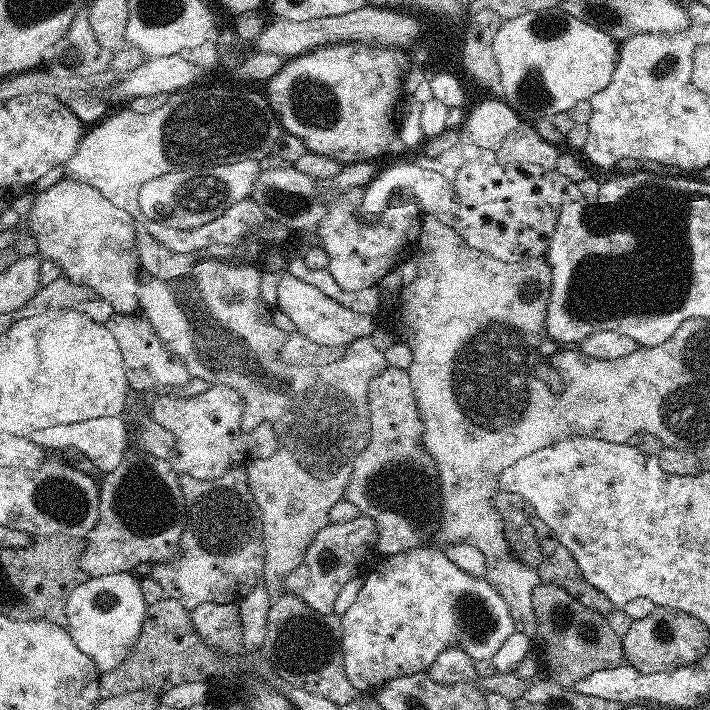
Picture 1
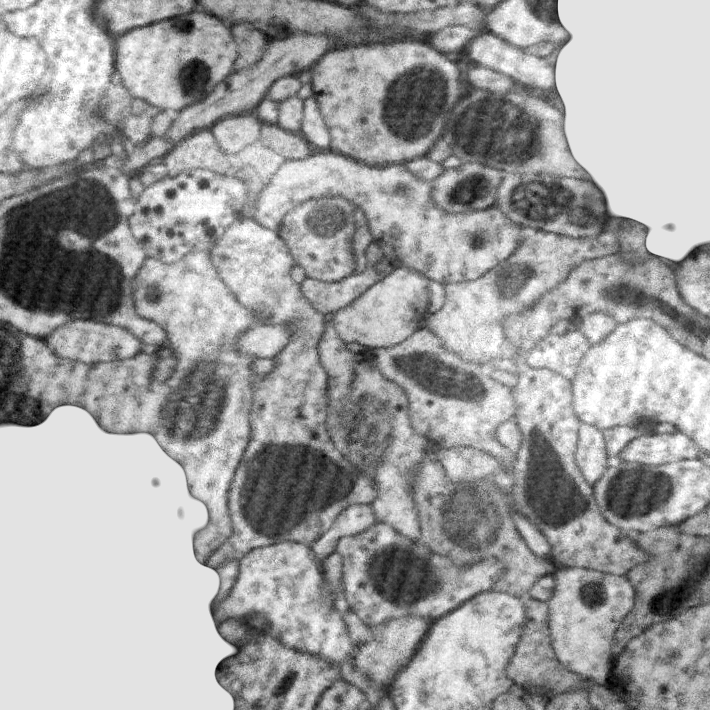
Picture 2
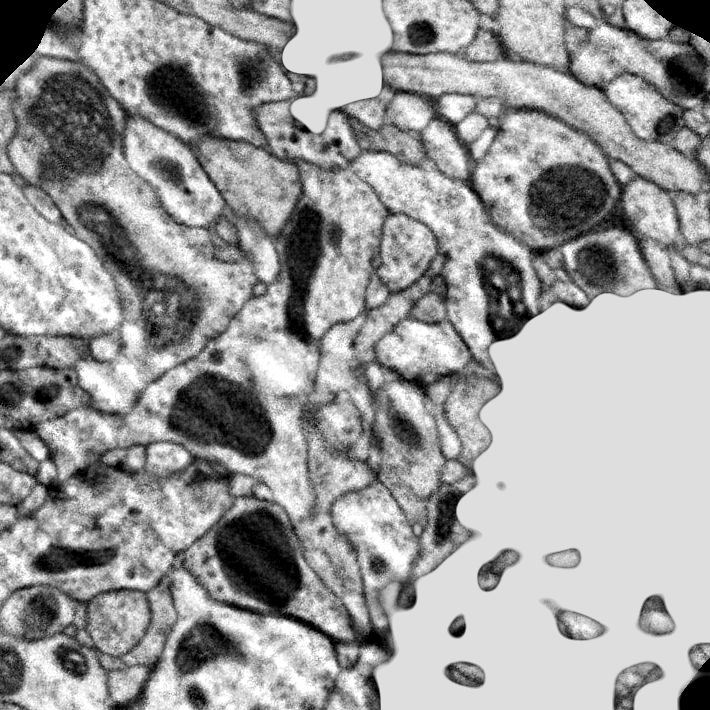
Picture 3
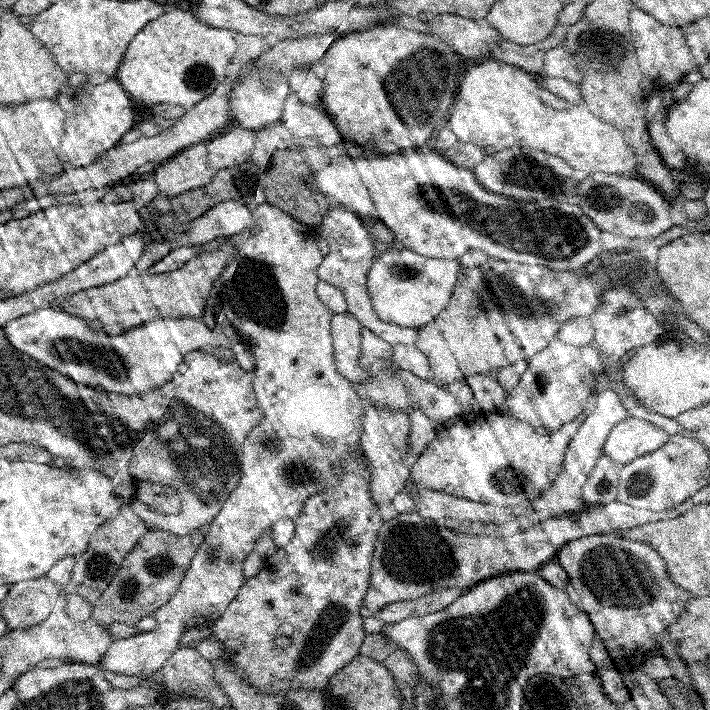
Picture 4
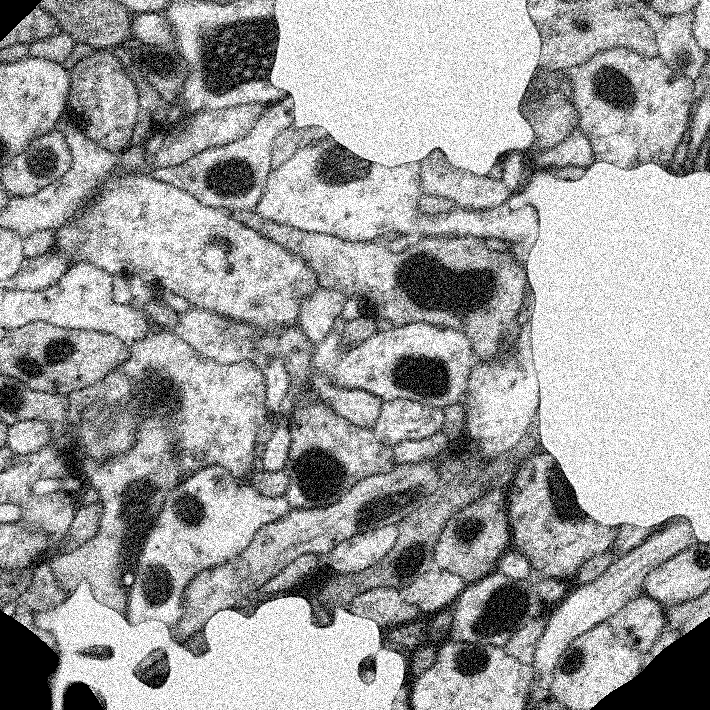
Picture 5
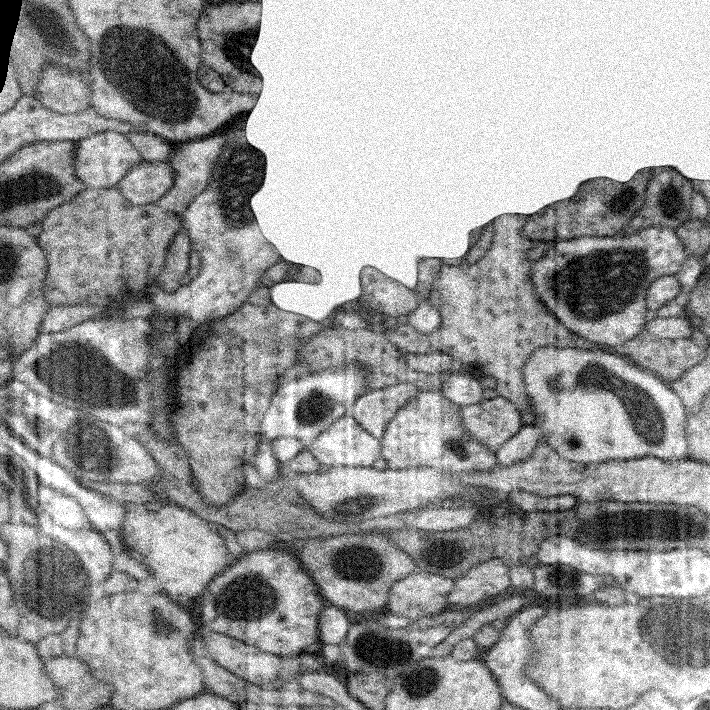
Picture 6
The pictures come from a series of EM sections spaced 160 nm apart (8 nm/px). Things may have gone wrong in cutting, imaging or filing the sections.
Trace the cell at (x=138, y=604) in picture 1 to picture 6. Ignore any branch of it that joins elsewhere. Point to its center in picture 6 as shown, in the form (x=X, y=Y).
(x=142, y=20)

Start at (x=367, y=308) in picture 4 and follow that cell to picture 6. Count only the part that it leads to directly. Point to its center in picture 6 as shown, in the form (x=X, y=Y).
(x=345, y=443)

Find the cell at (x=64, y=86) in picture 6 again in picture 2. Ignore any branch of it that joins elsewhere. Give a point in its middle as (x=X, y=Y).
(x=548, y=487)

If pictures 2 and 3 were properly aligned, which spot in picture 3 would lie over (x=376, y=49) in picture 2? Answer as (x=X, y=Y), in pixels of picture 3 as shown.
(x=572, y=138)

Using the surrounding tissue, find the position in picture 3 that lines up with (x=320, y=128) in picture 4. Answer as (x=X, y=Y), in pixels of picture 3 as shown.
(x=465, y=166)

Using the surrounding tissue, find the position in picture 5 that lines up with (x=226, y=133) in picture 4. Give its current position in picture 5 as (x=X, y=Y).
(x=442, y=604)

